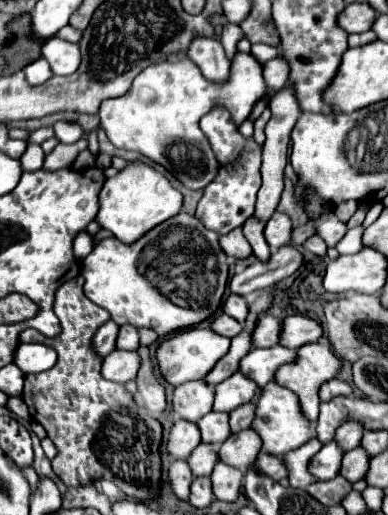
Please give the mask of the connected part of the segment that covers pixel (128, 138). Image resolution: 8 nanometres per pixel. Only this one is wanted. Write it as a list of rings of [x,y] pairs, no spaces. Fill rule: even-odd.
[[[236,53],[230,75],[224,83],[208,81],[200,69],[186,57],[164,59],[146,67],[132,83],[130,91],[100,105],[100,125],[114,147],[138,151],[144,157],[166,167],[188,189],[204,189],[218,175],[216,155],[200,131],[198,121],[214,107],[224,107],[236,127],[240,127],[256,101],[266,95],[262,65],[250,53]]]

